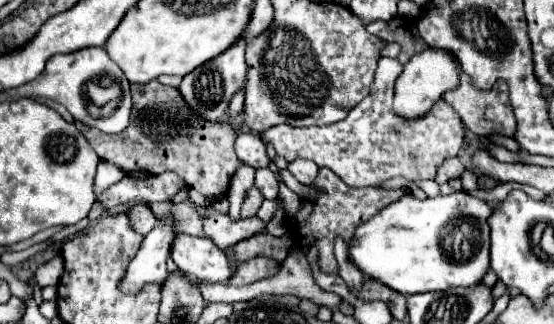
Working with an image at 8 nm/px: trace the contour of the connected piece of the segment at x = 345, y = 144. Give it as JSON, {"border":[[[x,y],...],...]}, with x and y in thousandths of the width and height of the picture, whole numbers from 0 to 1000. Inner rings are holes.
{"border":[[[686,179],[675,253],[668,265],[668,290],[646,321],[646,333],[635,333],[628,358],[606,383],[592,389],[556,389],[556,395],[531,395],[520,383],[505,383],[495,395],[484,395],[473,414],[477,444],[491,444],[502,481],[513,481],[516,500],[531,500],[538,488],[567,494],[578,519],[596,519],[625,574],[635,580],[657,580],[657,574],[686,574],[693,556],[704,556],[711,543],[726,543],[736,562],[747,556],[783,556],[787,519],[816,481],[827,481],[827,463],[838,438],[841,401],[830,370],[830,358],[801,315],[791,309],[780,340],[773,340],[762,364],[751,370],[729,370],[708,340],[708,302],[711,302],[711,253],[726,222],[726,198],[711,179]]]}

